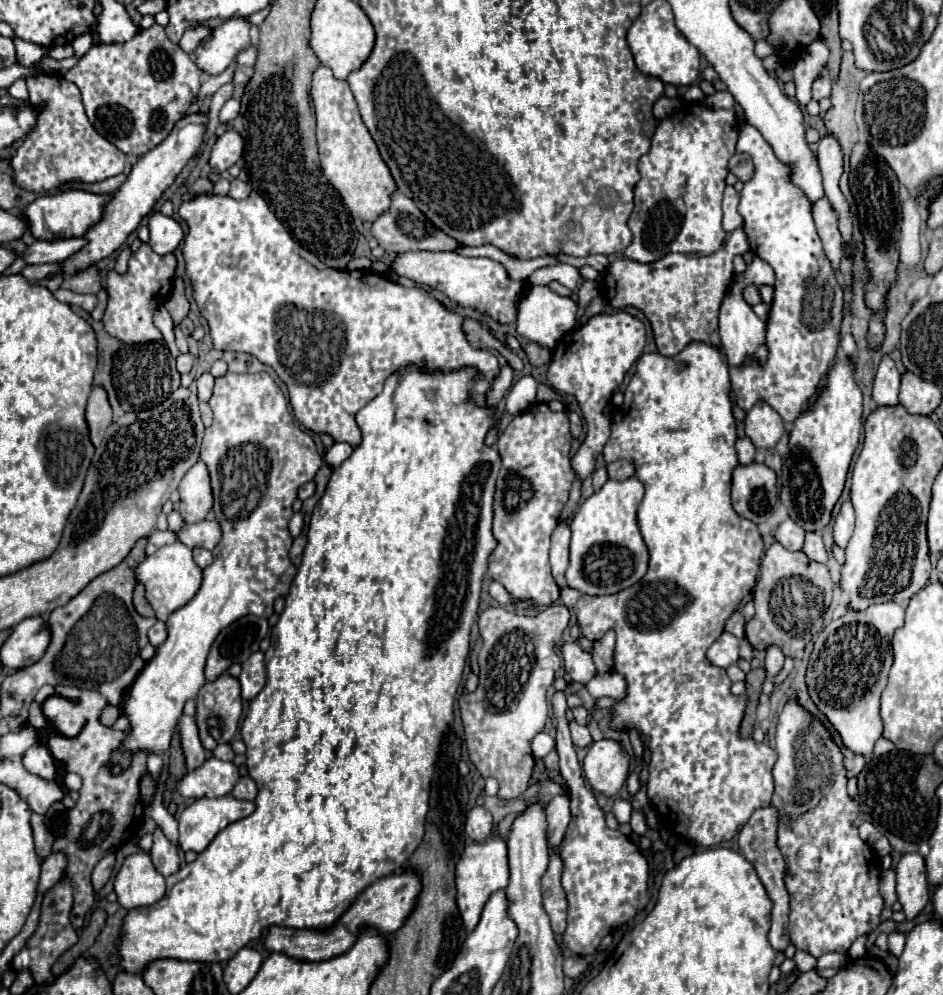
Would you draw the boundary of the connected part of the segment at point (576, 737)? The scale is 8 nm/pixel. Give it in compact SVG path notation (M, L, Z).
M571 720L569 728L571 728L571 738L573 738L575 746L589 746L591 744L591 734L589 734L587 726L579 726L575 720Z

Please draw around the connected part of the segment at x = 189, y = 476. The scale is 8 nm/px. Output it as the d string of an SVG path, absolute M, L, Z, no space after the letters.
M201 460L181 480L179 494L181 494L179 514L183 516L183 520L187 524L205 520L207 512L213 506L213 496L211 496L207 466Z

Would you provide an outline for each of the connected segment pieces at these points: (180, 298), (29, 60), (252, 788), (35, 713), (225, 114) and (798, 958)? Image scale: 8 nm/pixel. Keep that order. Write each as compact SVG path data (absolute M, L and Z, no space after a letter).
M181 278L173 280L173 290L171 290L169 300L165 302L165 308L173 316L175 324L179 324L187 316L187 312L189 312L189 300L185 296L185 284L183 284Z
M15 40L15 48L17 48L17 62L23 66L33 66L37 64L41 58L47 56L49 48L39 46L39 44L31 44L31 42L23 42L23 40Z
M245 776L245 778L241 778L241 780L237 782L237 786L233 788L231 794L233 794L235 798L239 798L239 800L255 800L255 798L257 798L257 784L255 784L253 778Z
M33 702L31 708L29 708L29 724L35 728L35 730L43 730L43 728L49 728L49 722L45 720L43 712L41 712L41 704Z
M229 100L229 102L225 102L225 106L221 108L219 118L221 118L221 122L231 122L237 114L239 114L239 102L237 102L237 100Z
M797 950L797 954L795 954L795 964L797 964L799 972L807 972L807 970L813 970L813 968L815 968L817 960L815 960L809 952L805 952L805 950Z

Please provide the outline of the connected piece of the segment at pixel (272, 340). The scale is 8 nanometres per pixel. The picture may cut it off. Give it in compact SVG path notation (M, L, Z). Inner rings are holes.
M251 192L245 200L233 200L229 196L215 196L215 194L201 194L201 196L195 196L191 202L183 202L181 208L179 208L179 214L189 226L189 234L187 234L185 246L183 246L183 256L185 256L185 264L187 264L187 274L193 282L193 298L195 298L199 310L201 310L201 316L209 322L209 332L211 332L213 346L217 350L247 352L247 354L255 356L257 360L261 360L263 364L271 366L289 390L289 402L291 402L295 418L307 430L327 432L329 436L333 436L335 442L347 442L351 446L357 446L361 442L361 430L355 424L355 414L381 392L383 382L387 380L389 374L393 374L397 368L407 366L407 364L429 364L429 370L455 370L463 364L475 366L481 376L471 386L471 394L473 394L477 404L485 404L485 392L487 392L487 388L491 388L495 376L499 374L497 358L491 352L473 348L469 344L469 340L465 338L463 330L461 330L463 316L455 314L455 312L449 312L439 300L427 296L421 288L415 288L415 286L405 288L397 282L391 282L391 280L375 274L373 270L335 270L335 268L317 270L313 264L309 264L307 260L303 260L299 256L299 244L291 238L291 234L275 218L275 214L269 210L267 202L257 192Z

